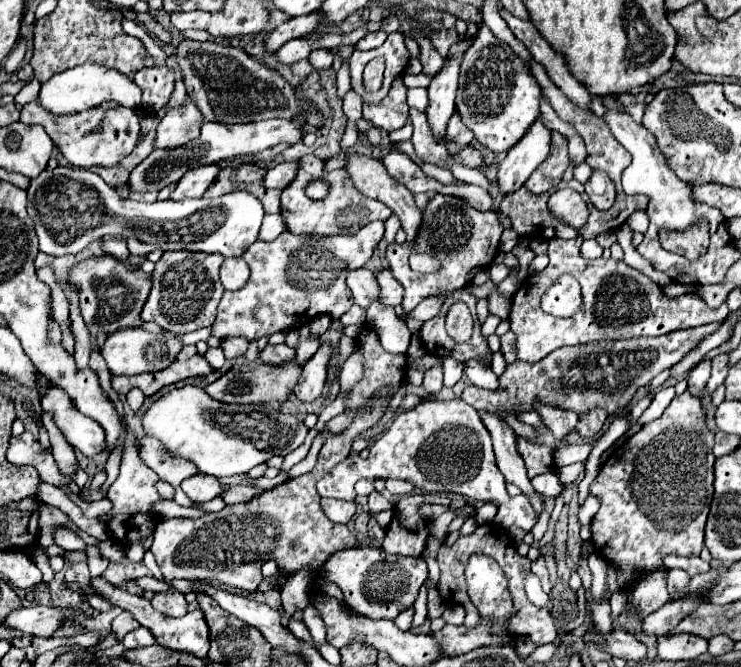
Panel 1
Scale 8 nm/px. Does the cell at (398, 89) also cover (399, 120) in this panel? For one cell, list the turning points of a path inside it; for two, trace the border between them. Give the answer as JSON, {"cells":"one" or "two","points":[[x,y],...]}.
{"cells":"one","points":[[392,105]]}

